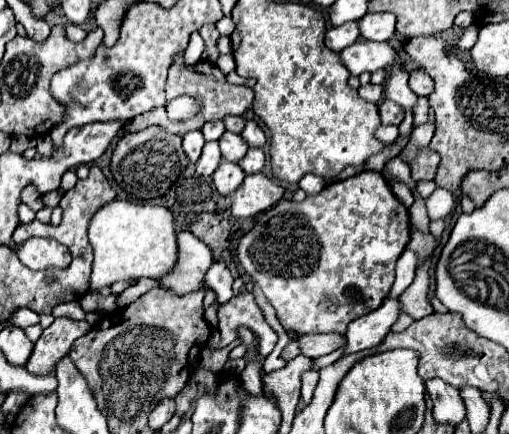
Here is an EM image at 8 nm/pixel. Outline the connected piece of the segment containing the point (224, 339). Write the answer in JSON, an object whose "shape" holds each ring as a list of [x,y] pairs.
{"shape":[[[241,291],[229,303],[219,305],[217,317],[221,333],[217,349],[227,347],[235,339],[239,339],[239,327],[247,327],[255,333],[258,339],[258,354],[264,359],[277,345],[277,333],[267,325],[261,307],[255,303],[255,295],[249,291]]]}

